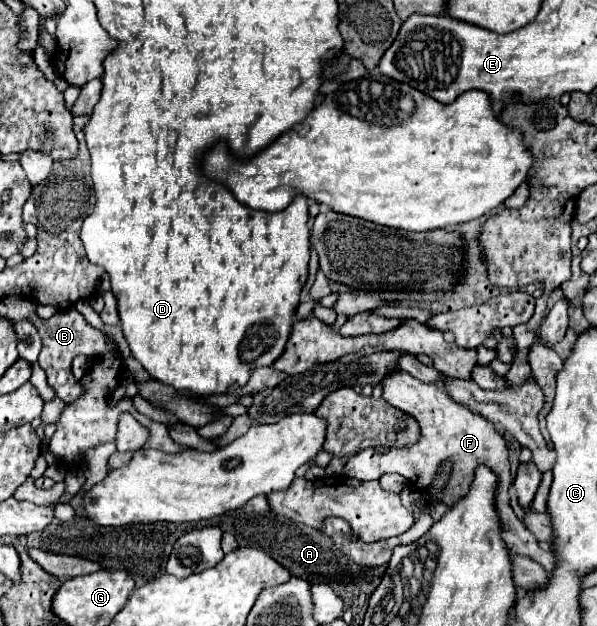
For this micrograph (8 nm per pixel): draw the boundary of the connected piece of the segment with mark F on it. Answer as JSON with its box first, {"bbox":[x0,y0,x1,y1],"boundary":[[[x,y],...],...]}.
{"bbox":[344,368,558,574],"boundary":[[[394,368],[394,372],[390,372],[390,376],[386,376],[386,380],[382,380],[380,384],[382,388],[382,400],[386,400],[390,406],[408,412],[410,416],[414,416],[422,428],[422,438],[418,440],[418,444],[410,446],[410,448],[392,448],[386,456],[378,456],[374,450],[364,450],[362,454],[356,454],[354,458],[350,458],[344,466],[344,474],[348,474],[350,478],[356,480],[378,480],[380,474],[384,472],[396,472],[400,476],[404,476],[408,482],[418,484],[418,482],[432,482],[432,476],[436,472],[436,468],[440,466],[442,460],[450,458],[454,462],[452,468],[452,478],[450,484],[446,486],[446,494],[444,500],[448,506],[452,506],[454,500],[462,498],[472,482],[474,470],[480,464],[490,466],[498,478],[500,478],[500,486],[498,486],[498,494],[496,494],[496,506],[498,506],[498,514],[504,526],[504,542],[508,544],[508,548],[512,552],[518,552],[518,556],[530,556],[532,560],[538,560],[538,564],[542,564],[546,568],[548,574],[554,572],[554,568],[558,568],[558,558],[554,556],[554,552],[544,552],[536,538],[530,534],[530,530],[516,518],[514,510],[508,504],[508,488],[512,484],[510,478],[510,468],[508,468],[508,450],[506,450],[506,442],[504,438],[494,430],[494,424],[484,420],[482,416],[470,412],[466,406],[454,402],[444,388],[438,388],[438,384],[422,384],[420,380],[414,380],[410,374]]]}

